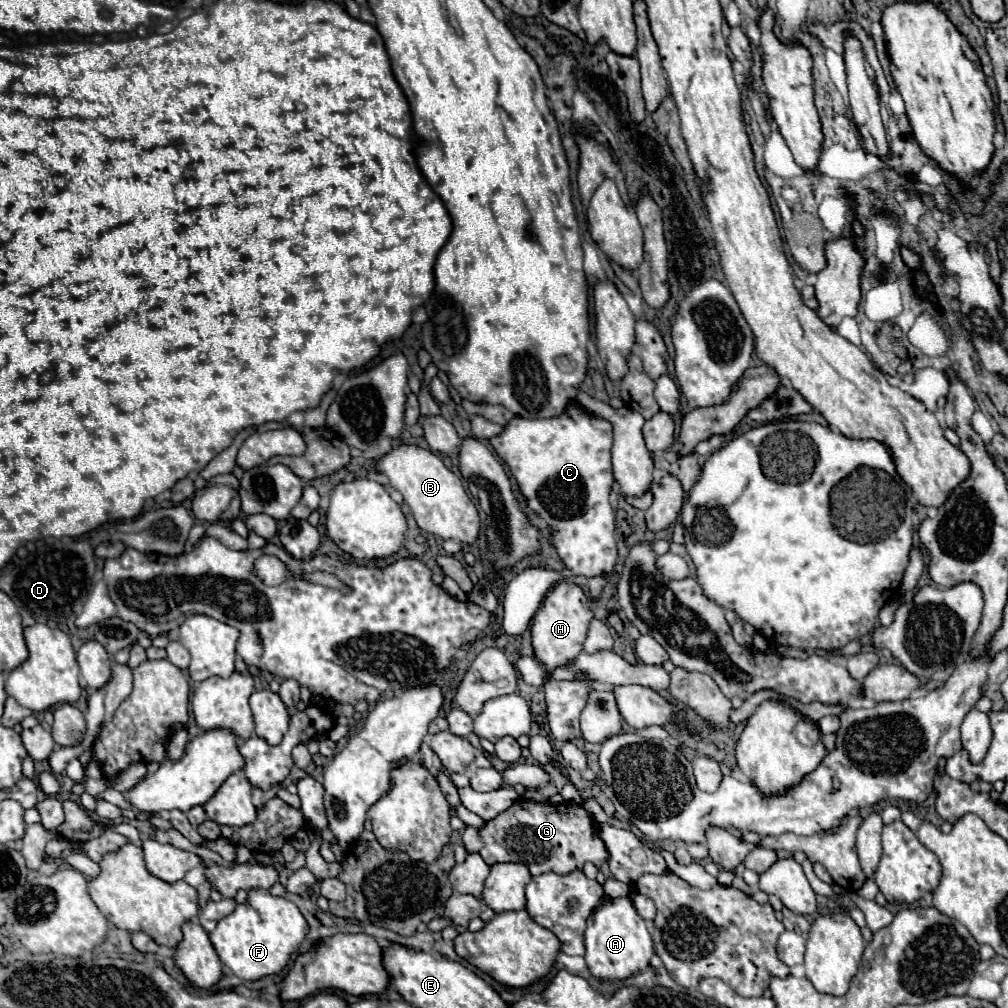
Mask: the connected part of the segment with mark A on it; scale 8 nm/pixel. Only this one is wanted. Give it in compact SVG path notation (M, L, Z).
M628 895L606 901L594 909L586 925L586 963L592 975L600 979L626 979L636 971L648 967L654 953L652 937L646 929L646 921L638 915Z

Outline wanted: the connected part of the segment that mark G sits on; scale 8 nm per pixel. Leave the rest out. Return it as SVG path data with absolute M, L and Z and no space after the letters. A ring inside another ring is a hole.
M518 799L508 811L500 813L496 819L486 821L480 829L484 847L480 849L482 859L492 863L524 863L532 875L542 875L554 871L558 875L582 869L586 861L598 867L608 859L608 851L602 839L596 835L596 827L591 816L578 804L532 803L528 799Z

